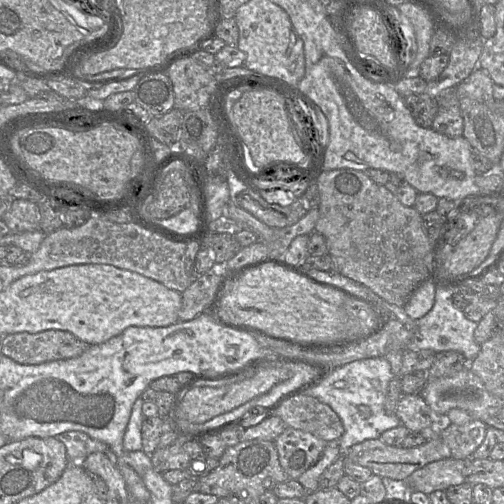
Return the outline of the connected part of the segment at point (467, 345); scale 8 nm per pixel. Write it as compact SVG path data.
M437 280L434 305L427 314L416 320L415 336L409 342L407 350L430 349L435 353L457 351L463 354L468 362L478 355L481 345L474 339L478 323L467 319L463 311L457 309L452 302L452 296L459 292L460 286L460 283Z

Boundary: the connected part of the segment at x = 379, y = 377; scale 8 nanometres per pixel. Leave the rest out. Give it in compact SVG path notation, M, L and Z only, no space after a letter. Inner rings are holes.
M385 357L362 359L335 368L320 369L315 381L298 395L313 396L336 412L344 426L344 434L339 439L339 448L343 453L355 444L378 439L385 431L401 425L398 416L387 413L385 409L391 379L391 366Z

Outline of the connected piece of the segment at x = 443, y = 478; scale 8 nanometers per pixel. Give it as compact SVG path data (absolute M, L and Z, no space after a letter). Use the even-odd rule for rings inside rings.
M453 458L428 463L414 471L406 480L411 491L431 494L434 491L445 491L451 486L465 483L463 469L467 460Z

